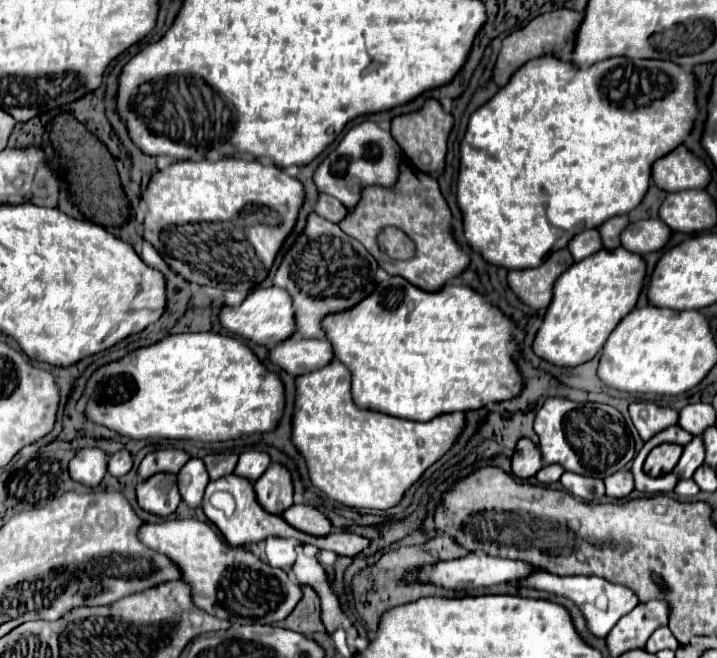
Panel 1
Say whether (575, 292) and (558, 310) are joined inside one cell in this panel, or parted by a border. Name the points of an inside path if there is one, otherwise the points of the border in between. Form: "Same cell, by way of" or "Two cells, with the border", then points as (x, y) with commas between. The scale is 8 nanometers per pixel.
Same cell, by way of (564, 287), (559, 298)

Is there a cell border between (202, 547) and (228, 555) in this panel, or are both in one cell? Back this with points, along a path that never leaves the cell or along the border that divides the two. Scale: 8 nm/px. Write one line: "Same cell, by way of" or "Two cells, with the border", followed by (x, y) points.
Same cell, by way of (215, 559)

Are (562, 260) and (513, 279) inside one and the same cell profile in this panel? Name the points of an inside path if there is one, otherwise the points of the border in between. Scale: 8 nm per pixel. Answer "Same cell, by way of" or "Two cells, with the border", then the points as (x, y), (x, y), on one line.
Same cell, by way of (517, 282)

